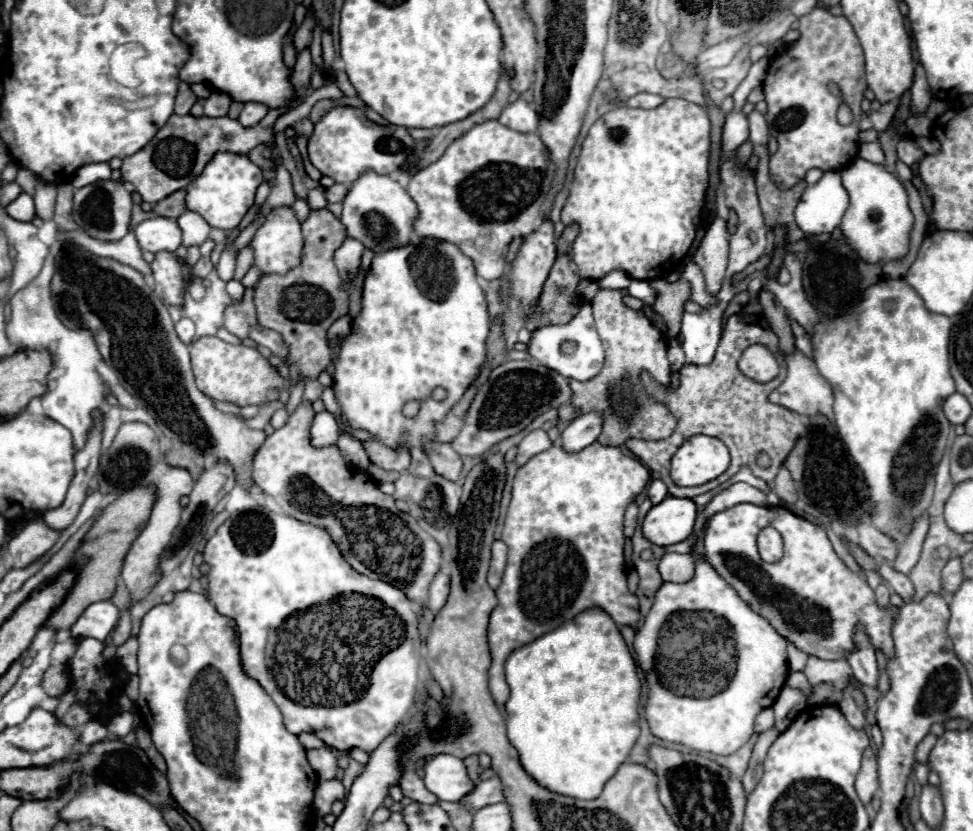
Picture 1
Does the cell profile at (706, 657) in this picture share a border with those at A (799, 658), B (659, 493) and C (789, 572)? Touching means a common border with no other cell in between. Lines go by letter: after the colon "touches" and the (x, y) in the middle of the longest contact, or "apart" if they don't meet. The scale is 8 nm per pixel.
A: touches (787, 657)
B: apart
C: touches (743, 599)

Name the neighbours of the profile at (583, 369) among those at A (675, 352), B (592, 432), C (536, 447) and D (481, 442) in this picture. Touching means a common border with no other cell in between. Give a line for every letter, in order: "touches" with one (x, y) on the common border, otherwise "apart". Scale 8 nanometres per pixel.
A: apart
B: apart
C: apart
D: touches (551, 369)

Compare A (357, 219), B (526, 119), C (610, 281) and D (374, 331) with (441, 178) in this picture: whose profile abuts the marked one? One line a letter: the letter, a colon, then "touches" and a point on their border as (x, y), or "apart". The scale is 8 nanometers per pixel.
A: touches (417, 209)
B: touches (514, 129)
C: apart
D: touches (457, 247)

